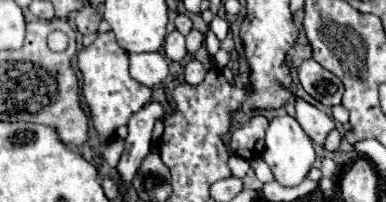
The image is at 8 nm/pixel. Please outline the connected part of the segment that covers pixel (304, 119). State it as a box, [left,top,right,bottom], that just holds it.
[296,100,334,146]

